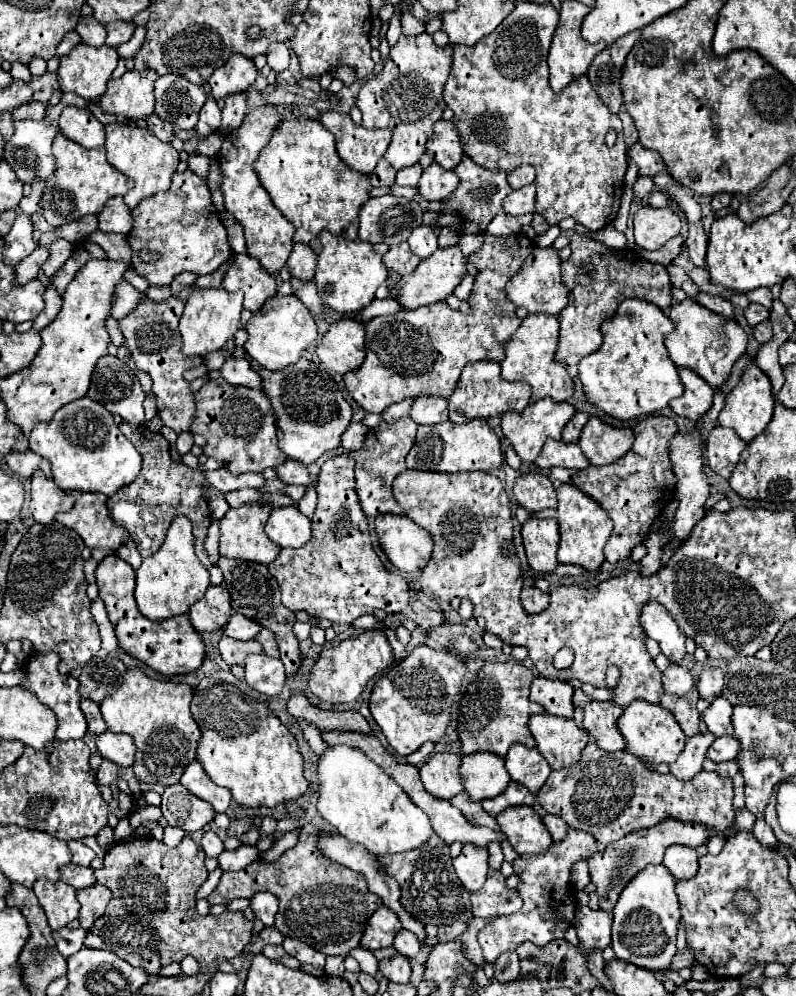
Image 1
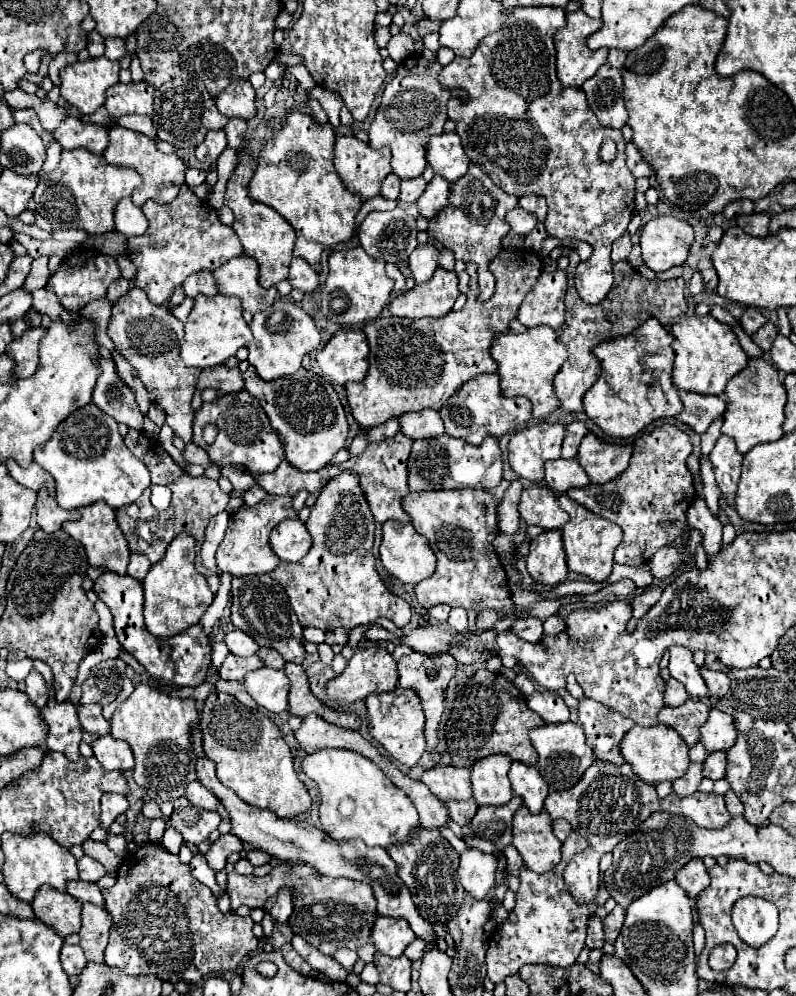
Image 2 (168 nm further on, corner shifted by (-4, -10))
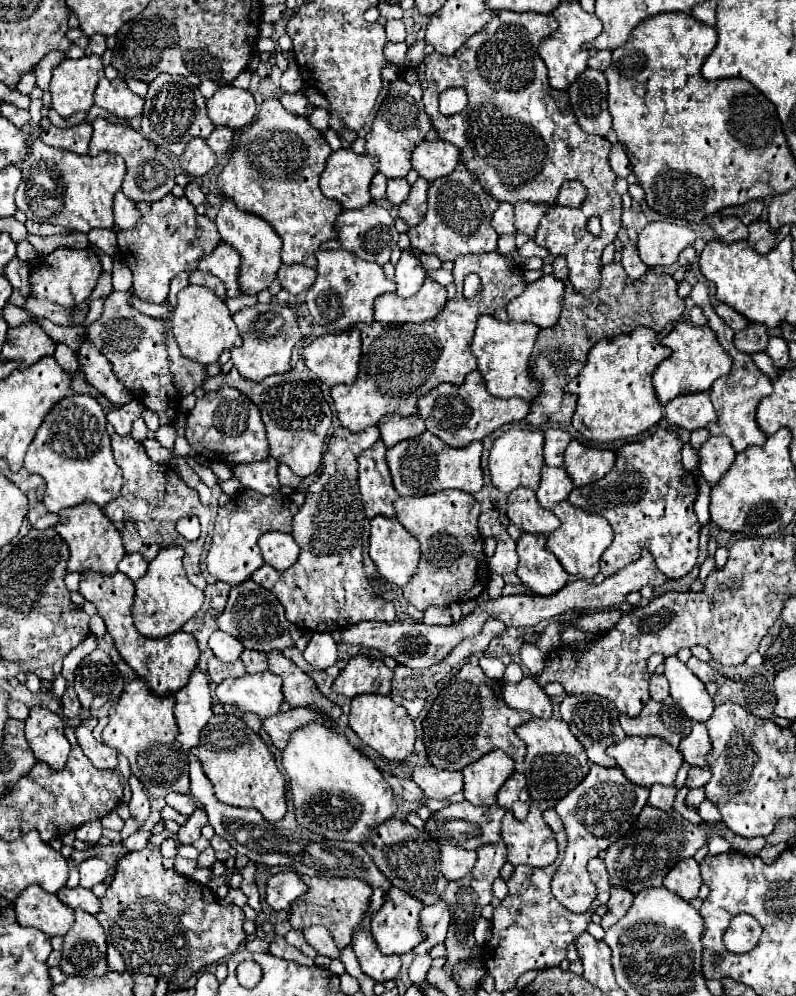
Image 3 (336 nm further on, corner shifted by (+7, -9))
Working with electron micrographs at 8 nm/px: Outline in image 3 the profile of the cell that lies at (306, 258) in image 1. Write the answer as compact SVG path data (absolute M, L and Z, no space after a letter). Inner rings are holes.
M282 264L278 270L278 280L280 280L282 288L288 290L290 294L300 294L316 282L316 270L306 268L306 266Z

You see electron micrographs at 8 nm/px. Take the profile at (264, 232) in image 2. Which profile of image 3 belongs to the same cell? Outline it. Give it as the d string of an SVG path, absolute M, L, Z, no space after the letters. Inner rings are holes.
M224 200L218 216L216 226L224 242L236 248L240 254L240 270L238 270L238 282L240 290L244 294L258 294L270 286L270 282L276 278L276 272L282 264L280 260L280 236L268 226L262 218L256 218L254 214L244 214L244 210L238 210L232 202Z

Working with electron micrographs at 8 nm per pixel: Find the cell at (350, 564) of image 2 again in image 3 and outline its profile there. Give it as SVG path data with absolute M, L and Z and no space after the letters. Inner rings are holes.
M336 428L322 460L322 472L308 486L306 500L292 520L292 536L300 546L298 562L286 572L264 564L252 580L276 594L286 618L302 630L334 632L362 620L394 622L394 604L378 598L362 566L362 520L364 506L358 490L358 454L380 440L378 428L362 432Z

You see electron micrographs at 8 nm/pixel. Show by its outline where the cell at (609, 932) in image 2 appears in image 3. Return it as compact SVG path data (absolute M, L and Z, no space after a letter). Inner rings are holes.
M612 886L610 888L610 900L608 900L608 912L600 922L602 928L608 930L608 926L616 924L632 906L632 900L634 900L634 894L630 890L626 890L622 886Z

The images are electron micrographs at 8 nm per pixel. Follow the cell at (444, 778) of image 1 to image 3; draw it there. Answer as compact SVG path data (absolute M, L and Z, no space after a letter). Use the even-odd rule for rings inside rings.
M430 764L414 768L412 780L420 786L426 798L434 798L434 800L446 800L462 792L462 772L440 770Z

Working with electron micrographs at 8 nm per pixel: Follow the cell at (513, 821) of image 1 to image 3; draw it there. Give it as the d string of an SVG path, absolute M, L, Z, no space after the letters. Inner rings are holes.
M538 802L530 804L528 818L524 822L512 818L512 814L508 812L504 814L502 840L508 846L508 862L514 866L528 864L546 868L558 856L554 832L544 822Z

